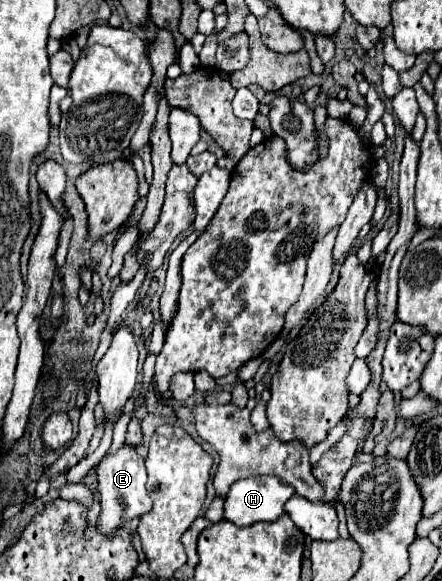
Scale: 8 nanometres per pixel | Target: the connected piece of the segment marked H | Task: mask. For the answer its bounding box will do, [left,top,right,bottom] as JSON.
[223,477,295,527]

